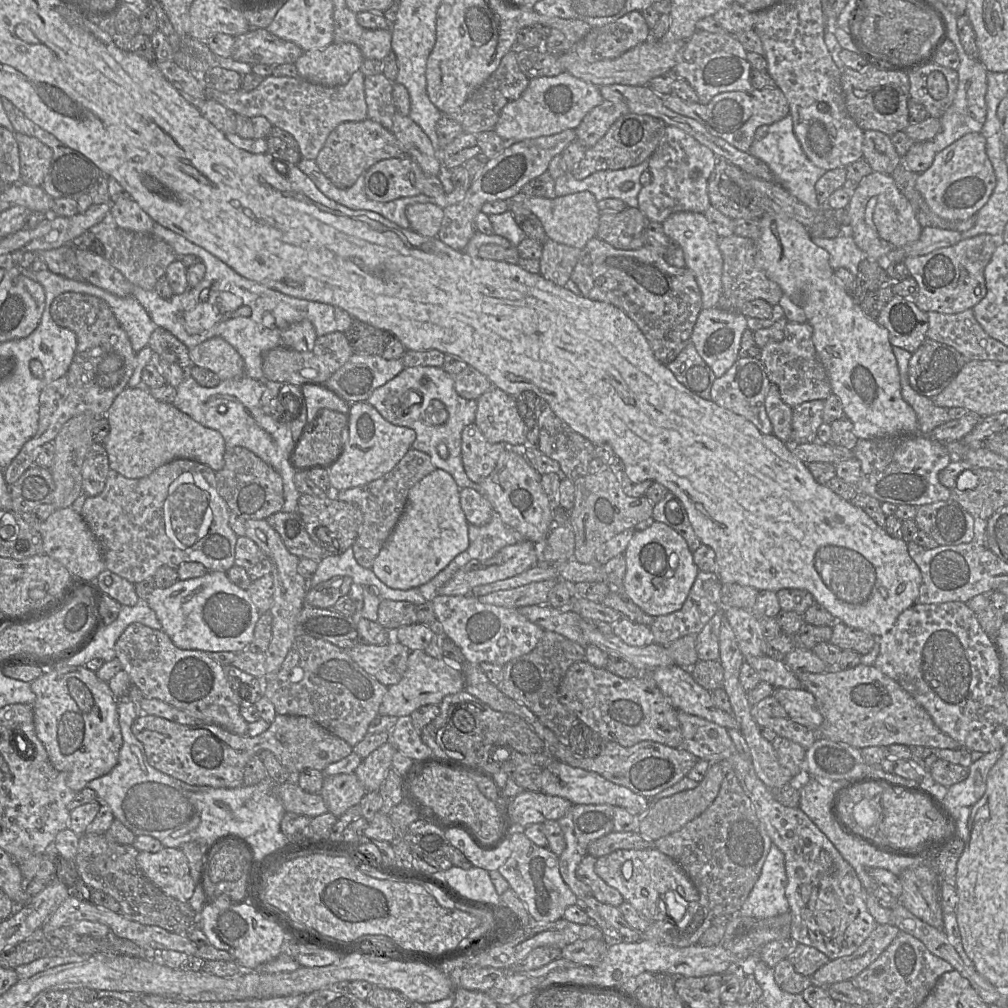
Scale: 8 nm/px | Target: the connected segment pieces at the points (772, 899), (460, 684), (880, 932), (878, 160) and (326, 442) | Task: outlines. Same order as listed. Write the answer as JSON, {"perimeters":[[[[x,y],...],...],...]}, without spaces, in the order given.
{"perimeters":[[[[772,845],[761,874],[738,915],[767,919],[789,912],[789,904],[785,896],[786,884],[784,854]]],[[[411,651],[407,668],[402,679],[395,685],[389,686],[379,707],[378,714],[385,716],[410,716],[410,714],[425,705],[439,705],[444,697],[464,690],[464,677],[461,669],[427,655],[424,651]]],[[[877,925],[851,955],[830,960],[819,968],[809,978],[811,985],[826,988],[838,982],[852,980],[883,953],[899,932],[893,925]]],[[[864,131],[863,159],[867,161],[874,172],[891,175],[902,162],[892,144],[891,137],[877,131]]],[[[320,409],[315,418],[310,423],[306,423],[307,431],[300,441],[294,445],[291,454],[292,465],[296,469],[308,468],[317,464],[330,464],[338,455],[343,447],[342,434],[348,427],[348,415],[331,409]]]]}

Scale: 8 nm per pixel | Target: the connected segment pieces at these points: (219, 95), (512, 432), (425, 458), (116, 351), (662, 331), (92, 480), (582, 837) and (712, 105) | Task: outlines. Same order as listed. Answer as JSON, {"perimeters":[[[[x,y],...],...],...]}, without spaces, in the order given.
{"perimeters":[[[[359,69],[346,84],[328,87],[309,82],[301,77],[268,76],[251,91],[239,89],[235,92],[220,92],[206,88],[206,97],[250,119],[264,116],[273,126],[287,131],[294,137],[302,158],[315,160],[328,135],[339,124],[363,121],[368,118],[364,78],[365,76]]],[[[491,387],[477,399],[475,423],[490,443],[503,443],[508,447],[526,443],[526,423],[518,412],[515,397],[499,388]]],[[[411,448],[391,471],[379,479],[354,488],[333,491],[336,499],[356,505],[363,515],[361,530],[352,546],[354,558],[360,566],[372,569],[375,558],[404,511],[409,490],[435,469],[427,453]]],[[[65,292],[58,295],[52,302],[50,315],[58,326],[75,333],[77,346],[68,371],[59,379],[49,383],[41,391],[38,430],[23,445],[7,468],[3,470],[4,479],[8,485],[15,483],[28,468],[35,464],[40,448],[47,442],[53,442],[69,419],[80,414],[92,414],[98,418],[105,418],[115,398],[128,387],[128,382],[136,367],[136,353],[132,348],[129,337],[104,300],[88,294]]],[[[595,236],[581,250],[570,279],[577,284],[583,296],[621,308],[636,322],[651,345],[655,357],[666,366],[690,341],[697,318],[703,309],[702,293],[692,271],[687,267],[668,264],[664,255],[646,244],[633,250],[617,249]]],[[[93,443],[82,465],[82,490],[87,497],[104,490],[109,470],[109,458],[103,444]]],[[[608,804],[599,805],[573,805],[571,809],[557,822],[559,823],[566,847],[559,856],[559,871],[562,879],[577,898],[592,896],[592,891],[576,876],[576,869],[585,855],[591,842],[614,831],[614,806]]],[[[778,87],[723,92],[714,96],[707,104],[687,102],[671,93],[661,96],[666,107],[678,114],[693,118],[711,134],[724,139],[743,152],[749,151],[754,134],[760,126],[771,125],[790,114],[788,101]]]]}

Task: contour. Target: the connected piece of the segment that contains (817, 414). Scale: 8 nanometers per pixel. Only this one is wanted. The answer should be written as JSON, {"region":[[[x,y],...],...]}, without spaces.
{"region":[[[811,400],[793,408],[792,444],[817,441],[817,431],[823,423],[824,404],[824,400]]]}

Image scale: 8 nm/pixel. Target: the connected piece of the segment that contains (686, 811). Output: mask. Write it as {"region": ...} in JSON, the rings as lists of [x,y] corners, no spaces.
{"region":[[[710,763],[704,779],[697,787],[691,790],[678,792],[672,796],[662,798],[651,803],[647,812],[640,817],[638,833],[645,839],[656,840],[679,831],[688,822],[703,813],[716,799],[723,780],[722,769],[719,763]]]}

